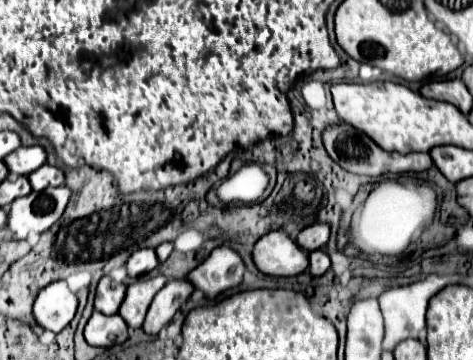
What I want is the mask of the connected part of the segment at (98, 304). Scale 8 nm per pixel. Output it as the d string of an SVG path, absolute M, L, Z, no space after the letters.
M102 277L96 289L96 299L94 299L94 309L104 313L104 315L114 315L120 309L120 303L124 301L126 285L116 283L110 277Z

